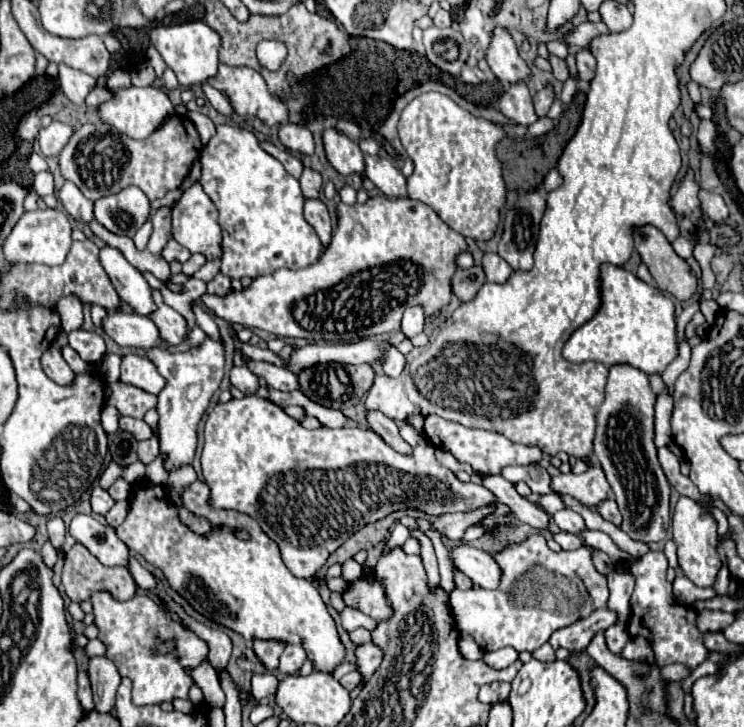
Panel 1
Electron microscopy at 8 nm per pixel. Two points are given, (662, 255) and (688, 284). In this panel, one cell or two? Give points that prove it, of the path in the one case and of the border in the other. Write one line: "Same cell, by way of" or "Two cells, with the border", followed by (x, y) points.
Same cell, by way of (679, 268)

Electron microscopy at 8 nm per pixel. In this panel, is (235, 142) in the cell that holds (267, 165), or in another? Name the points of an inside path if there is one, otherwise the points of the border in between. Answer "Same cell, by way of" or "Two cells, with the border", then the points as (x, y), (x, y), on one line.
Same cell, by way of (255, 156)

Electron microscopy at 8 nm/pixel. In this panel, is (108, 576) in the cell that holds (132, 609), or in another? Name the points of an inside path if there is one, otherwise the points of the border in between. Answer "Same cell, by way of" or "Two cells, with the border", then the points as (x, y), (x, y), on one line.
Two cells, with the border (90, 600), (92, 593), (101, 590), (109, 591), (116, 599), (122, 601), (132, 599), (134, 595), (137, 595)

